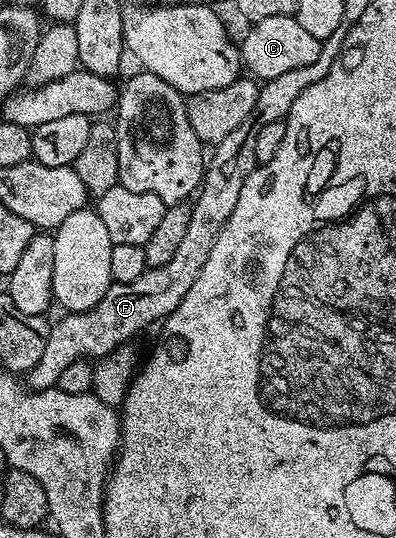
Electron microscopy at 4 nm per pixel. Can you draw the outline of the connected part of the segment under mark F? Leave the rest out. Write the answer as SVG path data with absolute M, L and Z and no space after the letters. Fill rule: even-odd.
M332 35L330 39L322 42L319 61L303 69L291 69L291 73L283 73L283 77L266 79L261 83L259 101L257 107L251 109L251 117L247 117L247 121L243 121L239 129L227 133L227 137L223 137L223 141L219 141L212 148L199 194L191 203L191 222L171 261L167 261L167 265L148 268L130 283L114 282L107 289L107 293L103 293L103 301L99 301L99 305L87 311L62 314L62 319L50 326L43 357L39 357L35 369L27 373L29 390L46 391L56 387L59 373L63 373L67 365L80 359L99 360L105 355L110 355L115 348L136 340L136 335L144 327L149 327L152 323L160 324L175 310L179 301L187 297L187 289L195 285L195 277L203 273L203 265L207 265L207 257L211 257L215 237L223 233L227 217L231 217L235 204L239 202L243 181L247 181L247 177L251 177L251 173L259 166L255 161L255 139L259 137L259 129L263 129L265 123L285 120L291 105L295 105L299 95L317 81L323 81L323 77L327 77L331 65L339 57L342 46L342 36Z

